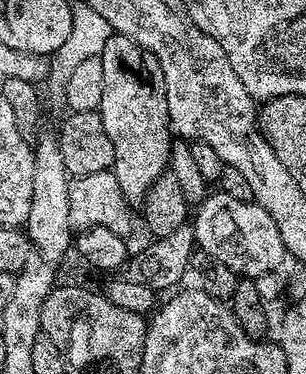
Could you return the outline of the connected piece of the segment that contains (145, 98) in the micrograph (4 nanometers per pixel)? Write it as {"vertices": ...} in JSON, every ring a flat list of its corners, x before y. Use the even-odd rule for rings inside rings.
{"vertices":[[134,53,130,63,119,71,107,70,101,112,104,133,114,146,113,172,123,192,135,191,145,196,156,177,167,170,172,146,170,113,166,104,166,86,160,61,155,55]]}

